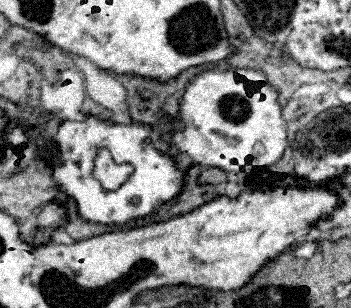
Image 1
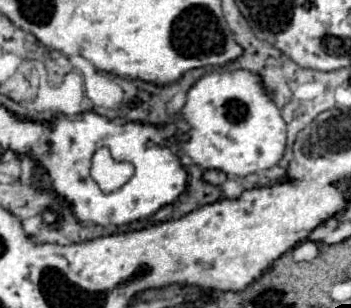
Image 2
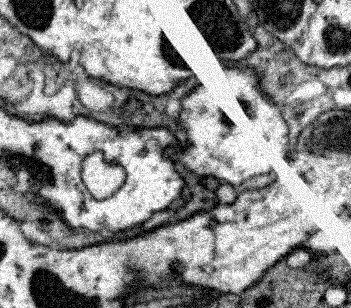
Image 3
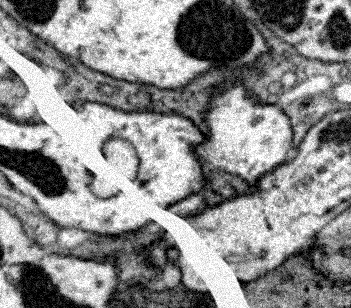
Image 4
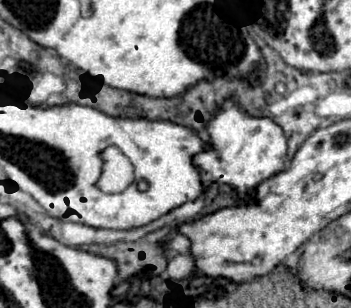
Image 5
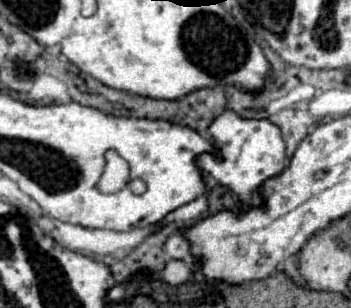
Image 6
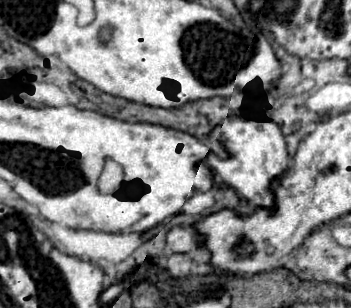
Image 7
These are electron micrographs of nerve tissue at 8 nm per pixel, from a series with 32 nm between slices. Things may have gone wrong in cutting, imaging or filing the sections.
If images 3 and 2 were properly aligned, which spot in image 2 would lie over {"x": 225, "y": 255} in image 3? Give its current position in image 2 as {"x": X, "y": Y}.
{"x": 228, "y": 253}

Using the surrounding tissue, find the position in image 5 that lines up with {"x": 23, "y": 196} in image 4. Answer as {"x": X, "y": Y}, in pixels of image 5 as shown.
{"x": 23, "y": 193}

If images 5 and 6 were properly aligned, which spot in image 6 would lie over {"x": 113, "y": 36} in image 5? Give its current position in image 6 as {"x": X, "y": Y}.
{"x": 114, "y": 33}

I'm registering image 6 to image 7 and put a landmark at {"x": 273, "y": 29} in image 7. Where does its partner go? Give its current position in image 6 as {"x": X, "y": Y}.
{"x": 268, "y": 36}

